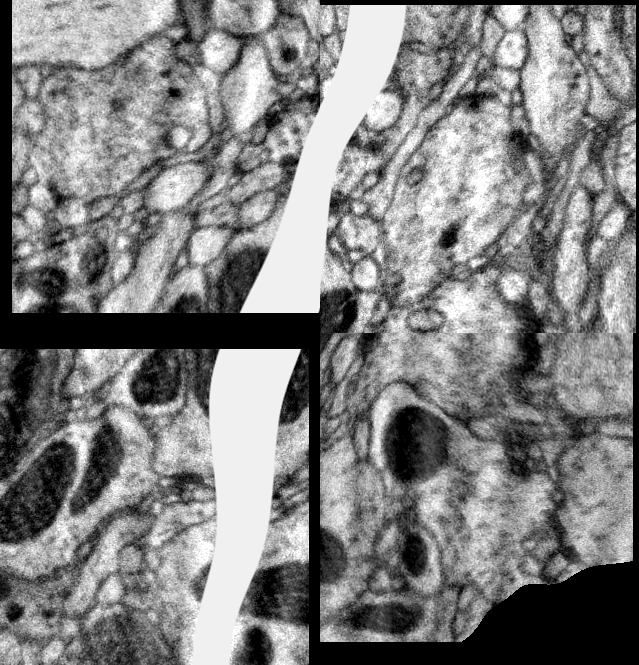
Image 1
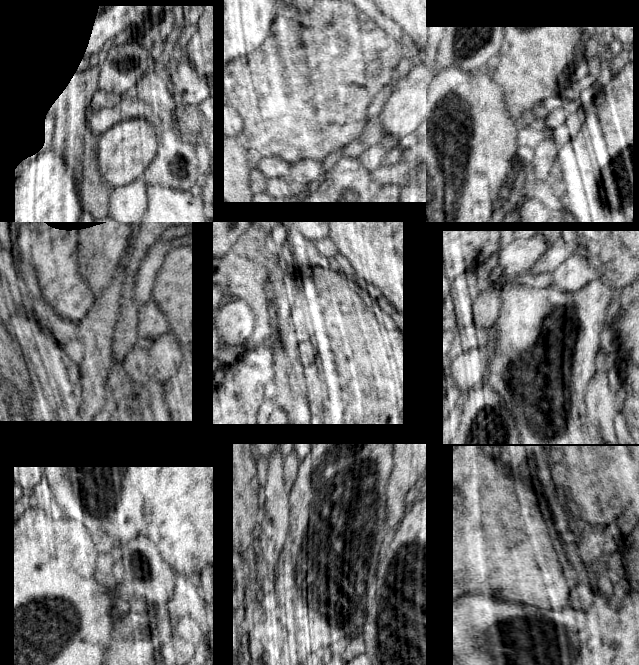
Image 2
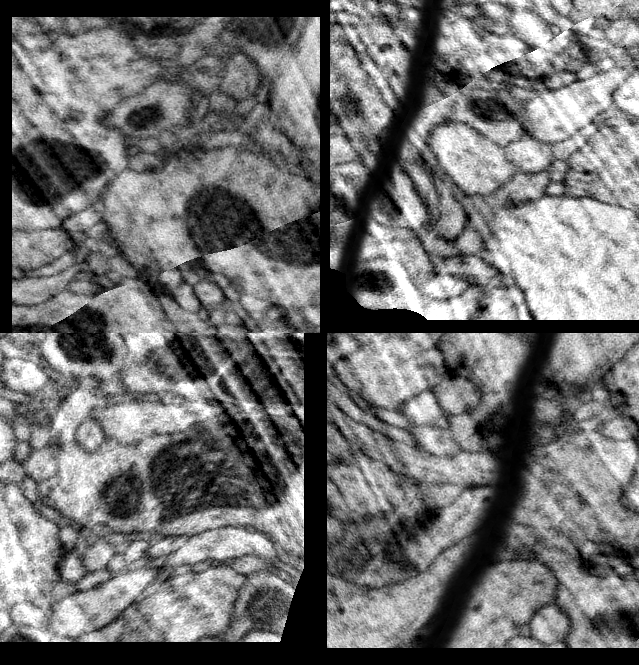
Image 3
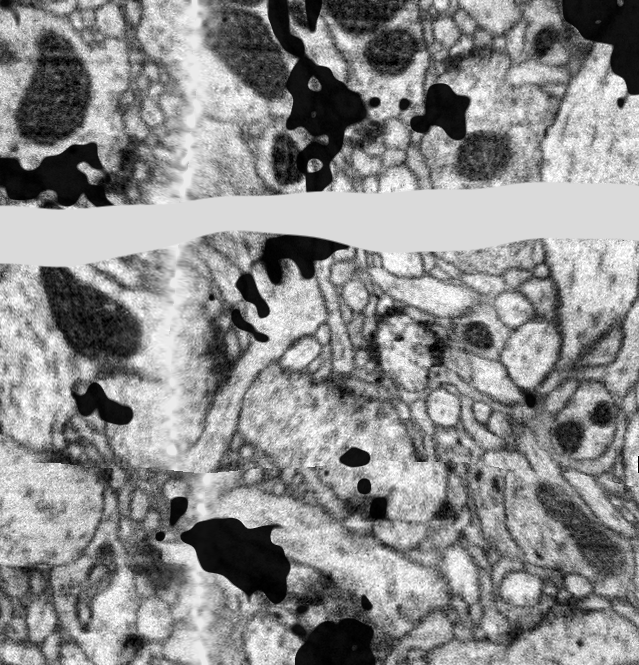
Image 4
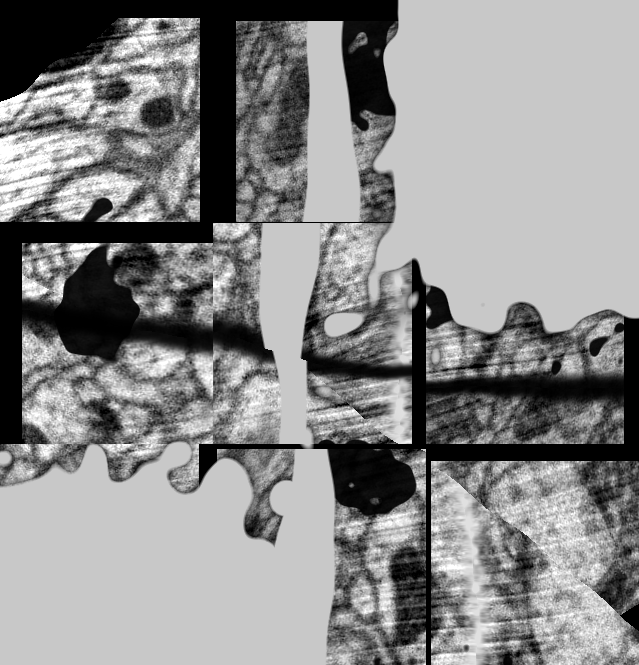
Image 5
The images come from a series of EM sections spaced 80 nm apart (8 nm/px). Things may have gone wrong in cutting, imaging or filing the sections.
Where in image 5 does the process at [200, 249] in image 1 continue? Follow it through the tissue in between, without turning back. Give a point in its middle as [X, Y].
[198, 417]

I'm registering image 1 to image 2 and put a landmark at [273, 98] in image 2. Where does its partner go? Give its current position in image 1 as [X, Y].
[83, 124]

